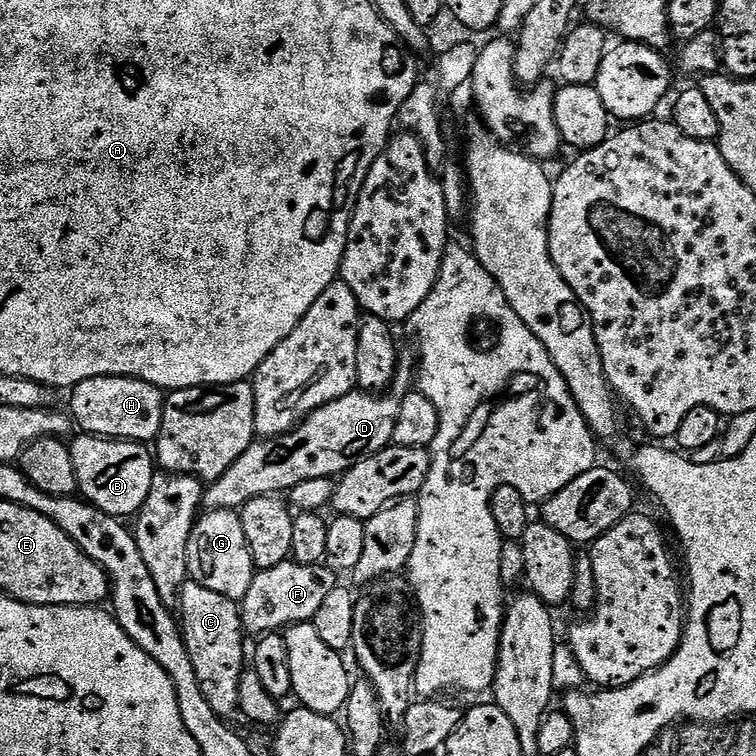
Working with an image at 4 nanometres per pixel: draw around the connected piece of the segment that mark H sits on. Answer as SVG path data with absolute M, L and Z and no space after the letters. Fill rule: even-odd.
M129 376L90 378L86 382L78 382L78 386L70 390L69 396L72 396L68 400L69 406L72 407L70 416L81 433L103 436L105 440L135 440L138 444L148 444L160 435L165 393L150 382L142 382Z

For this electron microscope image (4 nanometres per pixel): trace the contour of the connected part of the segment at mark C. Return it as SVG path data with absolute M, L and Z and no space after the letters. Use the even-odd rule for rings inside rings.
M189 582L180 591L178 623L184 633L184 645L190 654L190 662L194 662L194 674L198 674L202 694L206 694L206 702L210 702L214 714L221 718L236 716L239 680L246 671L246 629L244 620L240 617L239 603L222 594L214 594L214 590L206 590L206 586Z

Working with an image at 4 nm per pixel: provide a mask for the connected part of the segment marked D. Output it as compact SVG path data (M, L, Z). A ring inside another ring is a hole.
M347 392L342 398L311 412L284 436L257 439L222 478L205 487L203 507L209 512L230 512L259 496L287 493L298 486L298 482L310 482L310 478L339 477L362 462L362 458L370 458L370 454L378 454L392 444L399 405L399 399L392 394Z

